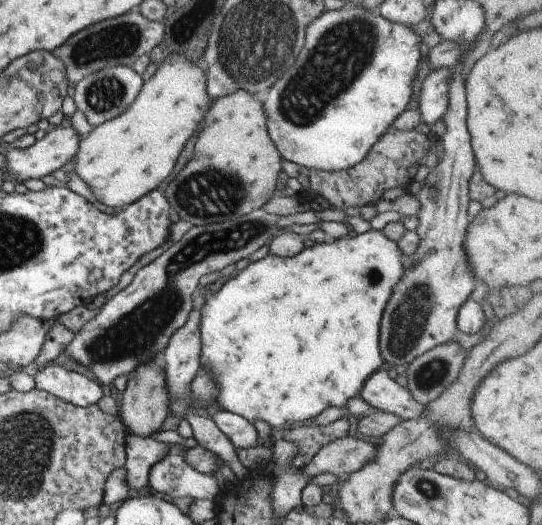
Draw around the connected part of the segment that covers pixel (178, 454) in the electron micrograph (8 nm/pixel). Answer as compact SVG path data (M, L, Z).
M169 444L165 458L155 462L145 478L146 487L171 498L191 498L215 501L217 482L206 473L193 470L185 460L186 447Z

